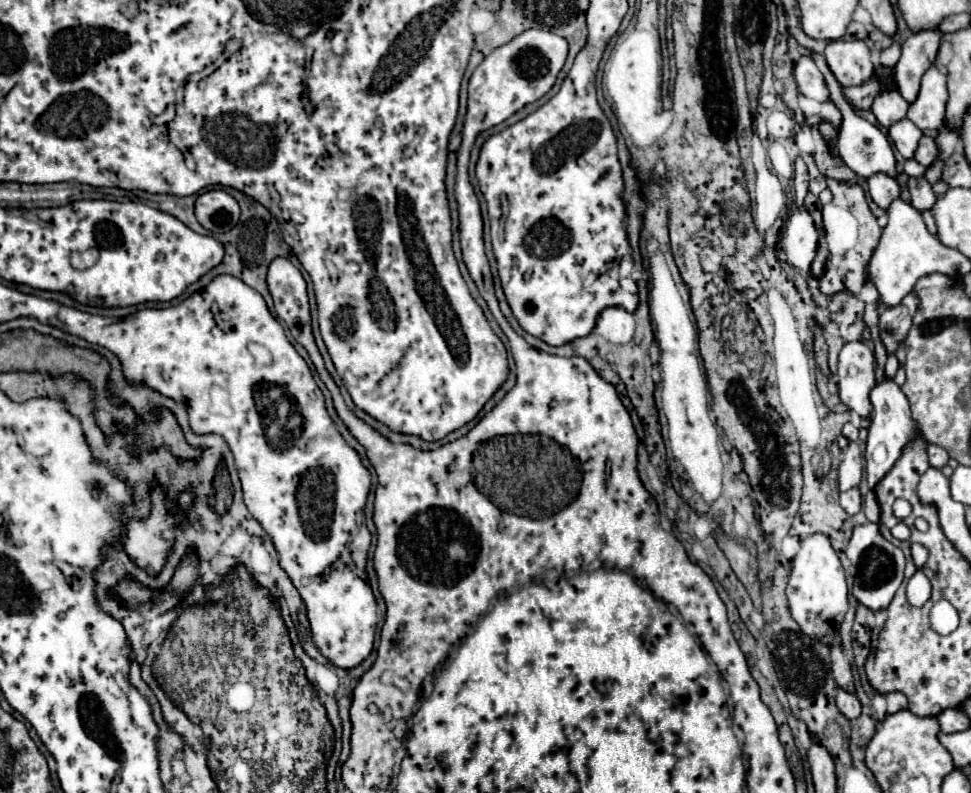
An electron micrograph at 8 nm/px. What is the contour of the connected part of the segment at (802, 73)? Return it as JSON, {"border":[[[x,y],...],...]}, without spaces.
{"border":[[[800,57],[800,61],[794,65],[794,79],[804,97],[816,99],[820,103],[830,99],[824,75],[820,73],[820,69],[810,57]]]}

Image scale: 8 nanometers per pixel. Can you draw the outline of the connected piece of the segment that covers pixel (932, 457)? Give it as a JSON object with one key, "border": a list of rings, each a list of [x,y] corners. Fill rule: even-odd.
{"border":[[[928,445],[928,461],[930,461],[930,465],[932,467],[936,467],[936,469],[942,469],[946,463],[948,463],[948,453],[942,449],[942,447],[938,447],[938,445]]]}

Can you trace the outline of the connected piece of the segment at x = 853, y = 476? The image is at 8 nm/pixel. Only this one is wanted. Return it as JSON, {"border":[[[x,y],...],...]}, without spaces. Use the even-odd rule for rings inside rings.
{"border":[[[852,441],[844,449],[844,459],[840,463],[838,475],[840,475],[840,491],[848,491],[860,483],[860,479],[862,479],[862,453],[860,453],[860,447],[856,441]]]}

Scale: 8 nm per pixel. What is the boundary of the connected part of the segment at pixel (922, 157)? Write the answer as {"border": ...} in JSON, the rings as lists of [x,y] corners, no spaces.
{"border":[[[922,137],[920,139],[920,145],[918,145],[918,151],[916,151],[916,161],[924,167],[930,167],[938,157],[938,145],[932,137]]]}

